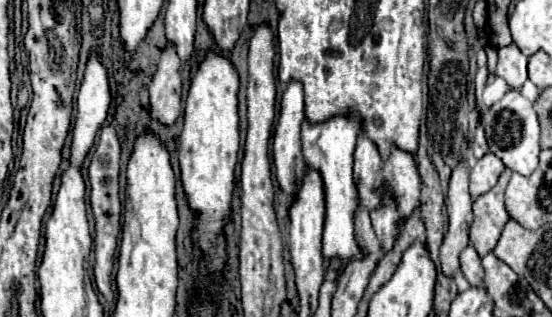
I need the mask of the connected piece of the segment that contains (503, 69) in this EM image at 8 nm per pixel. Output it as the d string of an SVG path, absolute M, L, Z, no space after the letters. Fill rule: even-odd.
M516 44L498 48L496 76L504 78L510 84L510 88L520 88L526 82L526 56L520 52Z

